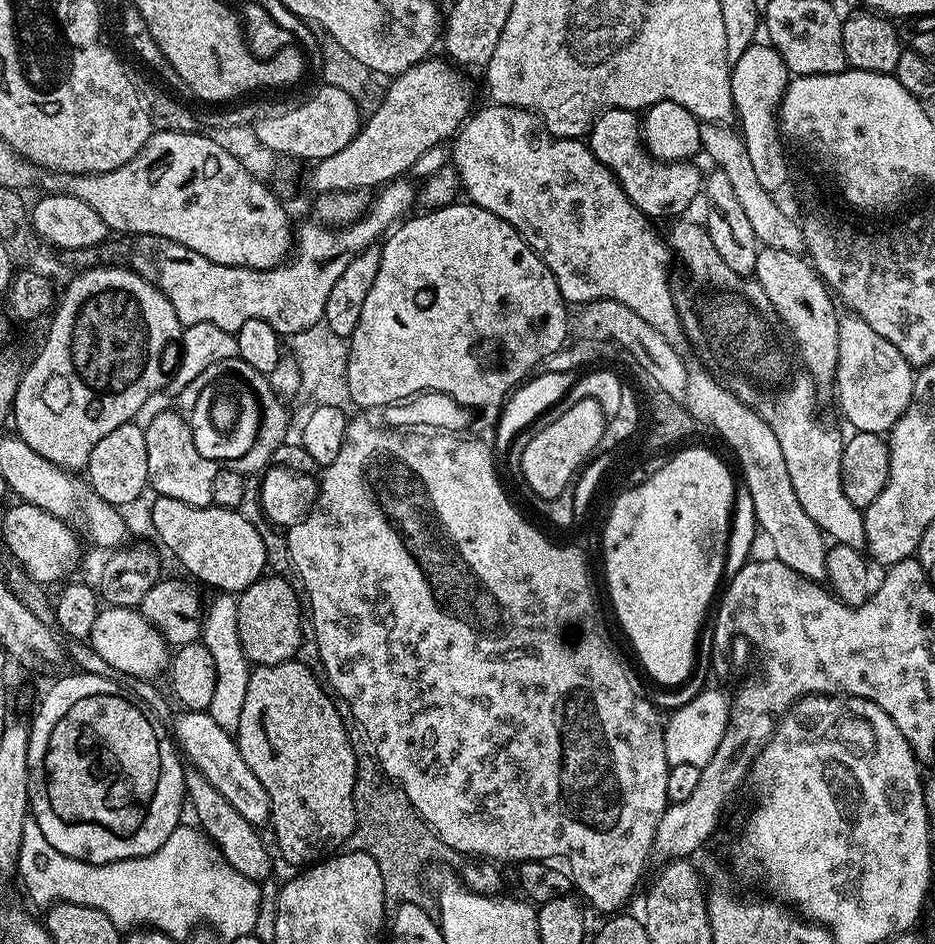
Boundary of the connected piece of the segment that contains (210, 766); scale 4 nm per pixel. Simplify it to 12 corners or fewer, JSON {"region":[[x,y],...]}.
{"region":[[181,711],[174,740],[246,821],[267,825],[266,786],[208,711]]}

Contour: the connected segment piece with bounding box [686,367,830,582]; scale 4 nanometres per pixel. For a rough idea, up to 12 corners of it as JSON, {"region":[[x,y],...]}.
{"region":[[711,372],[687,411],[732,447],[771,555],[807,580],[830,544],[802,510],[782,446]]}

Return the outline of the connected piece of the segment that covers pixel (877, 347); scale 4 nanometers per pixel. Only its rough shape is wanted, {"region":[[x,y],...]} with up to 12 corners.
{"region":[[856,313],[839,317],[834,388],[851,429],[890,432],[913,365]]}

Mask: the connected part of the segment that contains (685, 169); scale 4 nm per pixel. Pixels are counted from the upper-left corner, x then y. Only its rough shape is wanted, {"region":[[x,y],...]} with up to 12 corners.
{"region":[[604,109],[588,149],[649,218],[683,217],[702,173],[644,146],[642,120]]}

